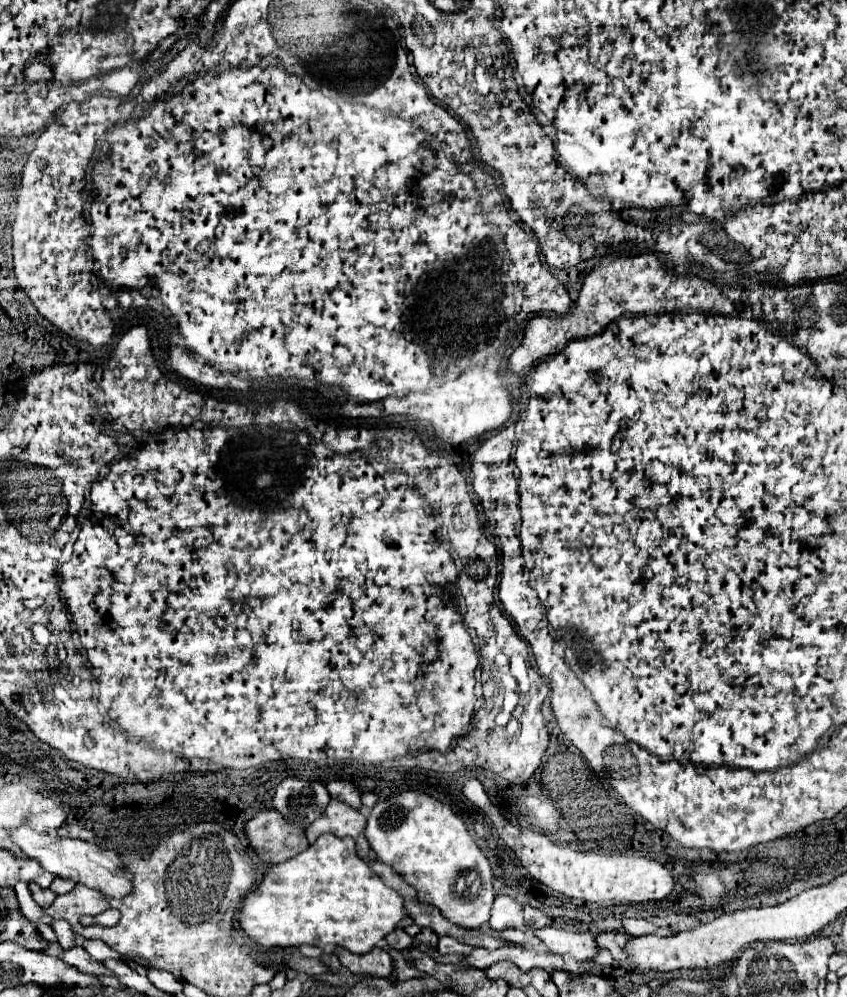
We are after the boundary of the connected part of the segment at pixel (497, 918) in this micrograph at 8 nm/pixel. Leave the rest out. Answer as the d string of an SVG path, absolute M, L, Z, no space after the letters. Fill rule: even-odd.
M496 897L492 905L490 929L504 931L504 929L522 929L526 931L526 923L522 917L522 905L516 903L512 897Z

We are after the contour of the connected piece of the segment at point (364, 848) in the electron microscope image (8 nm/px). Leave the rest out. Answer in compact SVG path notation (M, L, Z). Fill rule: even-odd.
M332 799L328 803L326 811L322 813L322 817L318 817L306 829L306 837L310 843L314 843L324 833L334 833L336 837L346 837L346 835L354 837L358 855L362 859L366 859L370 853L370 845L364 835L364 829L366 829L366 817L358 809L354 809L342 801Z

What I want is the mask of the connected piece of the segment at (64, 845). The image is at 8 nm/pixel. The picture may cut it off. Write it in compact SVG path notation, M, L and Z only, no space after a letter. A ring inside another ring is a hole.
M22 825L14 831L10 831L12 841L22 849L22 853L30 859L36 859L46 871L54 873L56 877L70 879L74 883L82 883L90 889L100 891L102 895L110 899L122 899L132 891L132 875L126 871L126 863L122 855L116 851L100 849L94 843L82 841L82 839L52 839L46 833L36 833L28 825Z

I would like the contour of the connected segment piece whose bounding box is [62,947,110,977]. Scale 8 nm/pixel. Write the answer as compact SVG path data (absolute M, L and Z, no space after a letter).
M74 947L70 951L64 951L62 959L68 963L68 965L74 965L76 969L80 969L82 973L94 973L94 975L108 975L110 977L110 971L106 971L106 967L102 967L100 961L94 961L84 947Z

